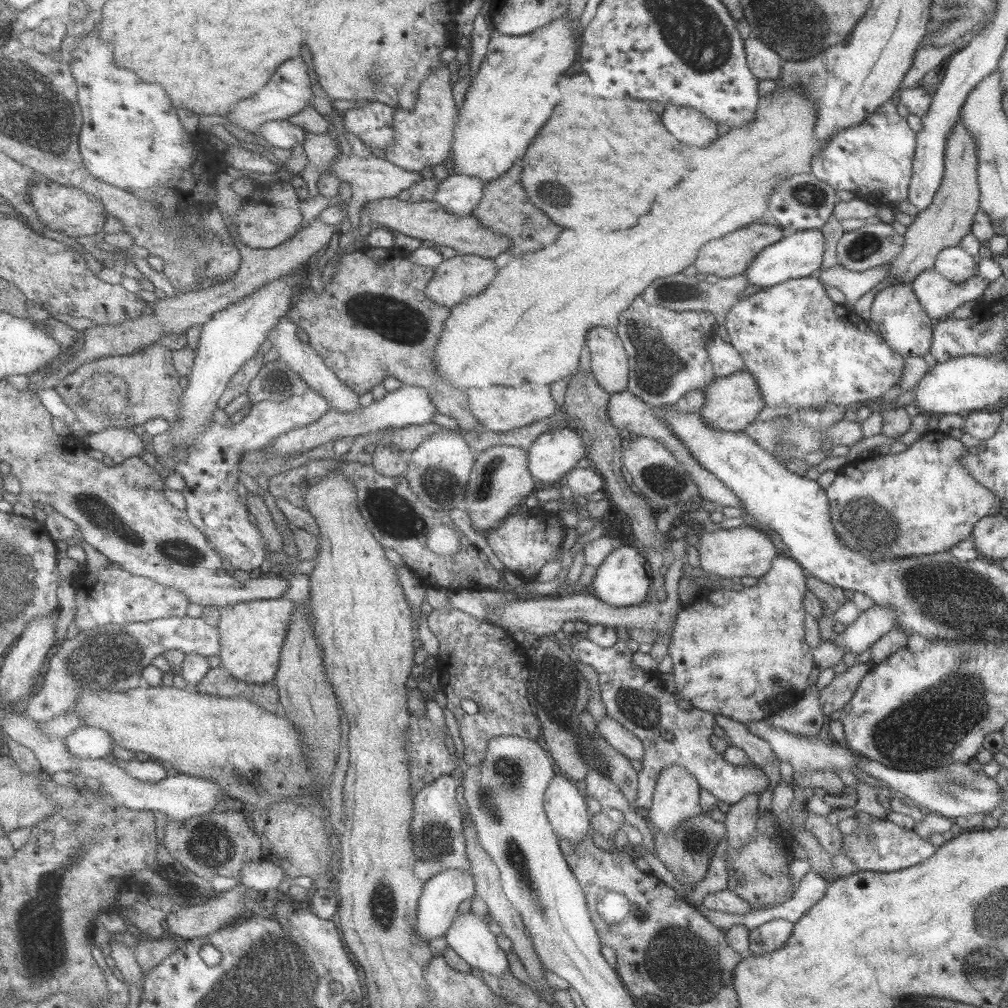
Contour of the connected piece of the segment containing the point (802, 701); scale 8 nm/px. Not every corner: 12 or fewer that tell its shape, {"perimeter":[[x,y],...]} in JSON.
{"perimeter":[[815,680],[794,706],[764,721],[796,735],[814,737],[823,718]]}

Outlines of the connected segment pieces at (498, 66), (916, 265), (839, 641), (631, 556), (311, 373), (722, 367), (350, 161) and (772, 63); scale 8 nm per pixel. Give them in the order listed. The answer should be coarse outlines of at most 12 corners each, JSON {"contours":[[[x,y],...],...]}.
{"contours":[[[581,24],[492,31],[466,92],[455,172],[525,158],[563,98]],[[961,116],[941,185],[906,226],[893,286],[934,265],[979,210],[976,144]],[[889,607],[862,610],[834,642],[856,656],[895,626]],[[635,548],[613,549],[595,568],[593,596],[643,602],[653,572]],[[289,317],[269,334],[280,359],[341,412],[360,394],[331,370]],[[717,335],[705,344],[715,377],[744,369],[733,346]],[[375,151],[339,155],[330,170],[351,186],[347,216],[424,179]],[[752,35],[744,40],[755,78],[776,80],[784,59]]]}

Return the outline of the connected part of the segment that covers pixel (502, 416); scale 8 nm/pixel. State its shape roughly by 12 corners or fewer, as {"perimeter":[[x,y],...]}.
{"perimeter":[[481,384],[473,414],[507,433],[558,411],[551,386]]}

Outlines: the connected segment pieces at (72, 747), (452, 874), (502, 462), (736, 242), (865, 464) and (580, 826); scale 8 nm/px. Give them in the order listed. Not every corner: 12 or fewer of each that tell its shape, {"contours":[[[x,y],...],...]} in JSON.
{"contours":[[[85,725],[65,739],[83,760],[104,758],[117,745],[106,730]],[[449,869],[424,883],[418,933],[428,941],[446,932],[476,878]],[[530,452],[477,454],[464,508],[487,536],[541,487]],[[772,222],[751,223],[706,242],[697,272],[729,278],[781,238]],[[930,427],[824,489],[869,560],[946,552],[1000,499]],[[560,771],[545,794],[560,839],[581,843],[590,812]]]}

